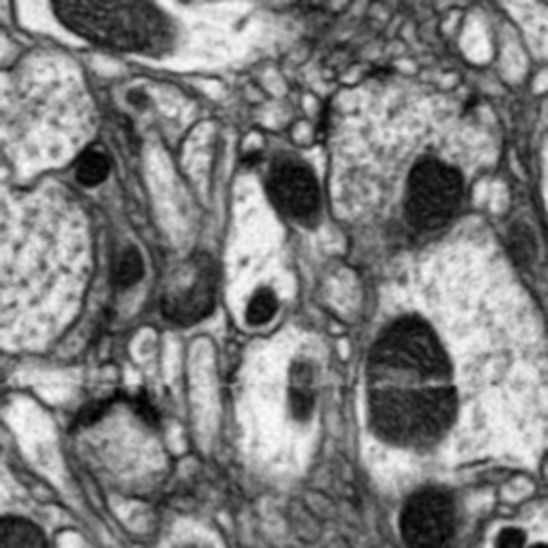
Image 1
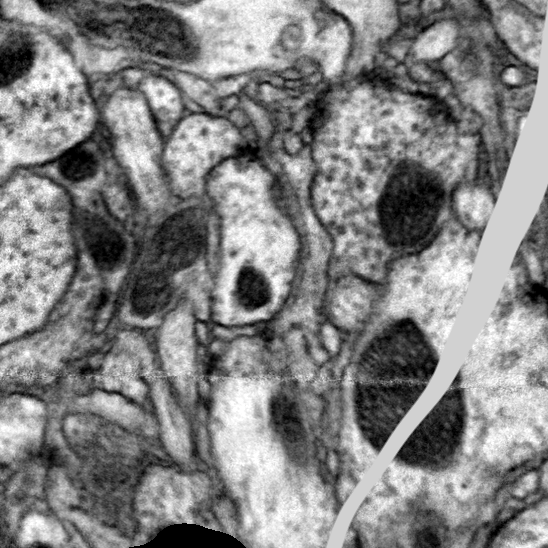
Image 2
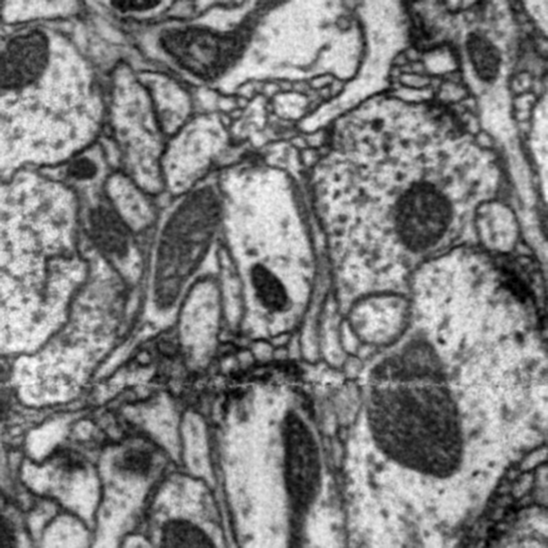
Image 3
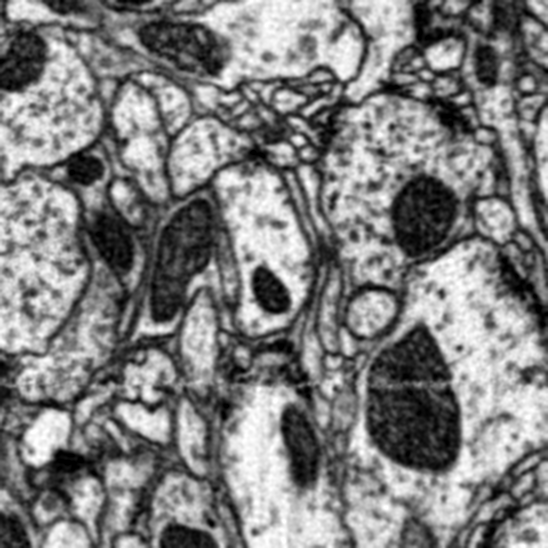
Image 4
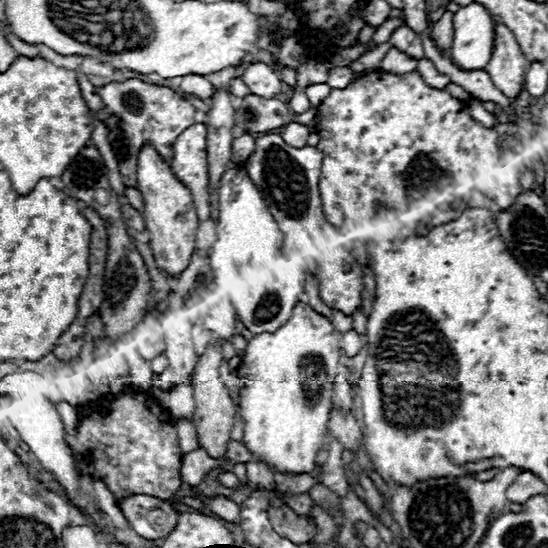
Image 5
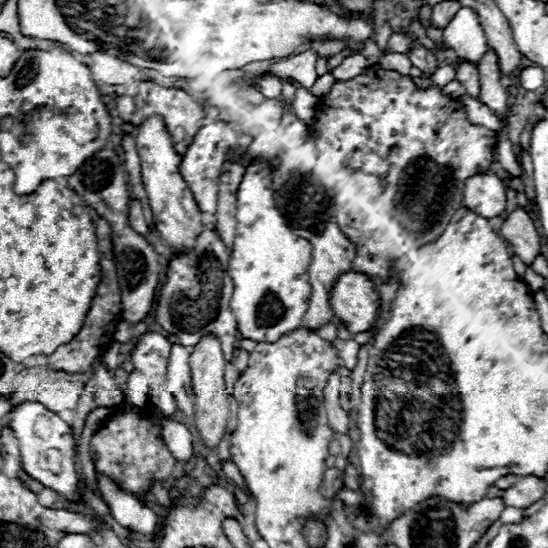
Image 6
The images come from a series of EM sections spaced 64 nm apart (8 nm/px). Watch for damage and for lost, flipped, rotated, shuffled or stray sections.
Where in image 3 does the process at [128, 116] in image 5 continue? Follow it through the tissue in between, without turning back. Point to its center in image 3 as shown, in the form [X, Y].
[173, 105]

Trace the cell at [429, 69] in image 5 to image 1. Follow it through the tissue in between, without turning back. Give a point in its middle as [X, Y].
[445, 80]

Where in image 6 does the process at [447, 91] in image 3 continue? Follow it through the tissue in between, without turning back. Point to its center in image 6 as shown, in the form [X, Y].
[423, 58]

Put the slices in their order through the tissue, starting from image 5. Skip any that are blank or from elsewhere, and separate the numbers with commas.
5, 1, 6, 2, 4, 3

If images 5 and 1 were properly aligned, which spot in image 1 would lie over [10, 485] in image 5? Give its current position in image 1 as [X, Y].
[2, 489]

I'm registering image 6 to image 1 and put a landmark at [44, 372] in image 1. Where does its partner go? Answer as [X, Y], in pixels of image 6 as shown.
[50, 378]

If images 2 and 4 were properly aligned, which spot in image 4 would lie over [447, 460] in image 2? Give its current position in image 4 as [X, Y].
[444, 459]

